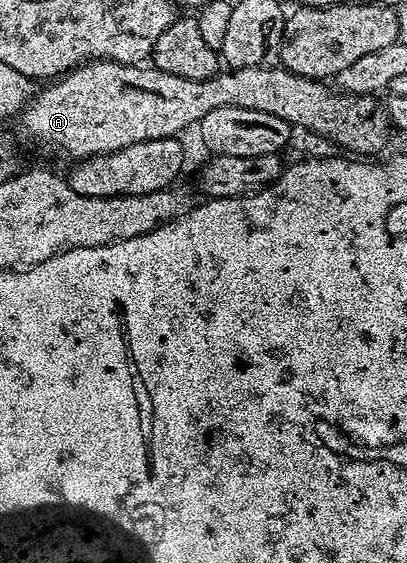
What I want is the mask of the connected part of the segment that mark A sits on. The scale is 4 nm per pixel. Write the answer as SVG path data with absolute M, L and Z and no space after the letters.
M91 60L78 64L76 68L64 73L45 88L36 93L20 113L19 121L25 132L41 148L58 152L61 156L70 156L70 161L86 160L89 156L106 156L108 152L123 150L132 144L158 140L168 136L176 137L184 128L191 129L201 121L205 114L220 107L242 107L244 110L263 111L285 119L288 124L306 128L309 132L318 132L325 140L346 148L346 153L377 152L385 144L391 133L389 117L384 107L377 104L372 95L355 96L350 92L334 90L328 83L318 82L300 76L280 66L265 68L256 64L250 68L229 68L218 71L205 80L176 77L163 73L154 66L134 66L119 64L115 60Z

